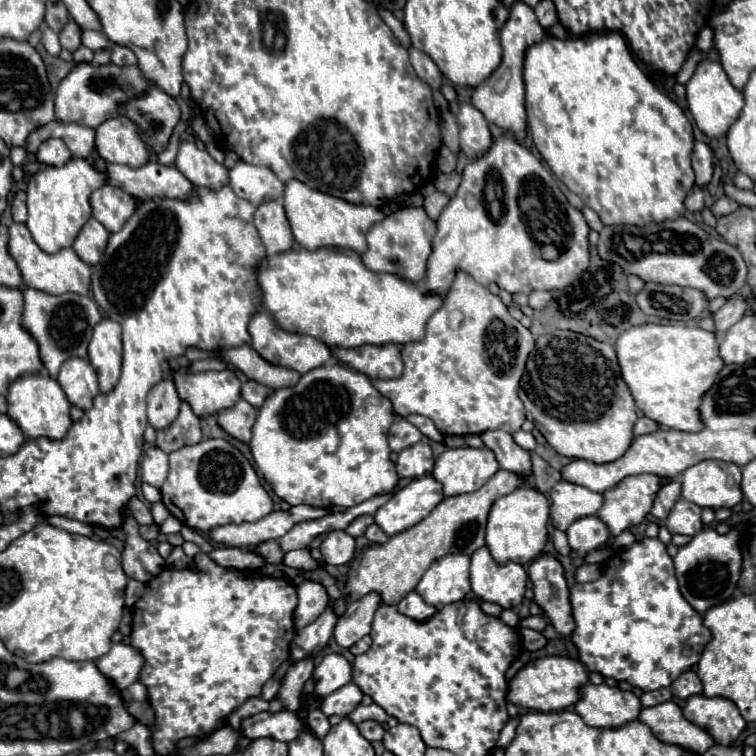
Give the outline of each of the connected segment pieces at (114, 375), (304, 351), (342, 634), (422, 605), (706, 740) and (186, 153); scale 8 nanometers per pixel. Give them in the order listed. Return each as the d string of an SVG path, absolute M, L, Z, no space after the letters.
M103 319L95 325L91 343L89 343L89 359L99 377L101 393L109 393L121 375L121 325L113 319Z
M267 311L255 313L251 323L249 323L249 335L251 335L251 347L271 365L279 365L279 367L287 367L287 369L295 369L301 375L309 373L311 369L317 369L321 365L325 365L331 359L331 351L329 347L319 341L319 339L311 339L311 335L301 335L301 333L289 333L283 331L277 323L275 317Z
M369 593L357 601L349 601L345 613L337 619L337 625L335 625L333 637L337 645L349 649L361 637L369 635L373 615L379 605L381 605L381 597L377 593Z
M417 591L407 593L407 595L397 603L397 607L399 607L399 611L401 611L403 615L413 617L413 619L419 619L419 621L431 617L431 615L437 611L435 607L427 605L427 603L423 601L423 597L421 597Z
M673 701L643 709L639 721L649 725L653 735L667 745L679 745L699 755L715 745L715 739L701 727L687 721Z
M181 143L179 155L175 159L175 167L183 171L183 175L193 181L197 187L221 189L229 183L229 171L225 165L217 163L207 151L199 149L195 143Z

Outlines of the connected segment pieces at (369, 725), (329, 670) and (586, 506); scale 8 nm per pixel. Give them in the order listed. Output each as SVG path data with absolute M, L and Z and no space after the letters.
M363 721L363 723L359 723L357 727L359 727L361 735L363 735L367 741L381 741L381 739L383 739L385 729L383 729L383 725L379 725L377 721Z
M329 653L323 657L323 661L313 671L315 693L319 697L327 697L333 691L337 691L339 687L347 685L351 677L353 677L351 663L339 653Z
M559 481L551 491L551 523L565 531L573 521L595 515L603 505L603 495L571 481Z

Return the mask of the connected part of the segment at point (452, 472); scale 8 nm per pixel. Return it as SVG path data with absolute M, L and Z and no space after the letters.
M457 447L437 457L431 475L443 483L445 497L451 497L477 491L497 471L499 463L489 447Z

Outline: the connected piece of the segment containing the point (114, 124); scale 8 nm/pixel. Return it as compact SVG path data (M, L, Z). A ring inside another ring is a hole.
M115 117L97 127L95 145L107 163L141 167L151 161L151 147L143 141L139 127L127 117Z

